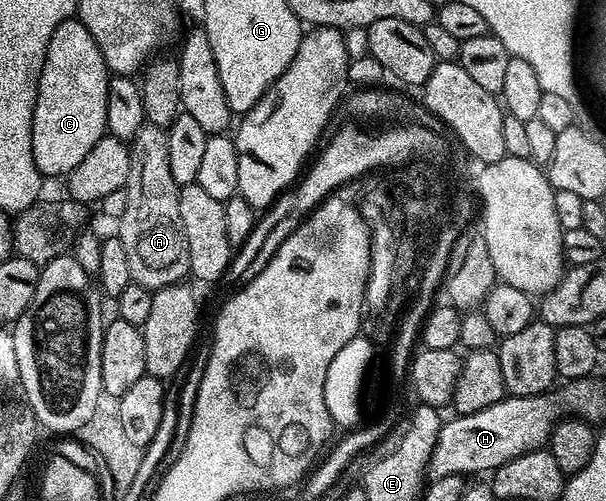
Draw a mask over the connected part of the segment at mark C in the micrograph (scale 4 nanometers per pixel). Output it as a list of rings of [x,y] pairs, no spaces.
[[[76,18],[64,20],[59,26],[55,26],[55,34],[51,34],[51,42],[47,46],[47,58],[43,62],[43,70],[39,78],[39,86],[37,87],[37,101],[35,102],[35,110],[33,111],[33,133],[31,134],[31,150],[35,158],[35,166],[41,171],[42,177],[61,176],[68,177],[71,170],[75,170],[75,166],[79,166],[79,162],[83,162],[83,158],[87,158],[91,146],[95,146],[95,142],[99,142],[99,138],[106,135],[107,132],[107,94],[109,93],[109,81],[111,73],[105,64],[103,54],[99,50],[99,46],[95,46],[95,38],[91,38],[91,30],[87,30],[87,26],[83,26],[83,22]]]

